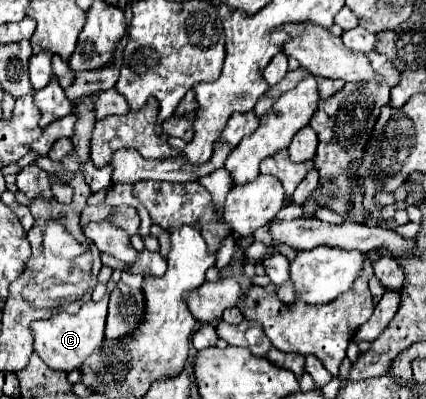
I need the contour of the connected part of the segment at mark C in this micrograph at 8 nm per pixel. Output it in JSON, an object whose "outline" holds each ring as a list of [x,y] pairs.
{"outline":[[[103,297],[99,303],[89,301],[85,303],[79,313],[69,315],[65,311],[45,319],[45,321],[33,321],[31,331],[33,331],[33,349],[35,353],[53,369],[57,371],[73,371],[79,369],[81,363],[103,343],[105,337],[105,317],[107,317],[107,303],[109,299]]]}

